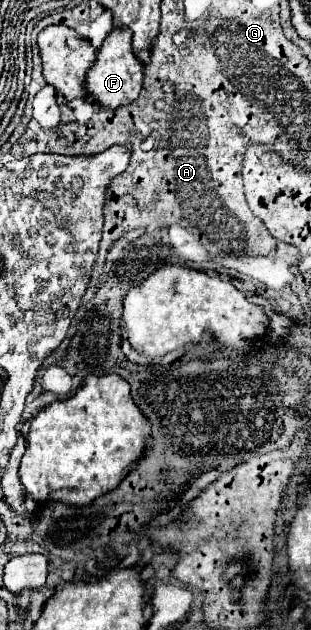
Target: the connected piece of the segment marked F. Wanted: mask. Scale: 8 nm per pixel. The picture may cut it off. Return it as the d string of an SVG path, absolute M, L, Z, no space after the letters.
M112 31L98 49L94 67L90 67L90 71L86 73L86 81L84 81L86 95L92 97L94 103L106 109L118 109L122 105L130 105L140 95L142 75L144 75L142 69L144 65L140 63L140 59L136 59L130 47L130 35L120 35L120 31Z

